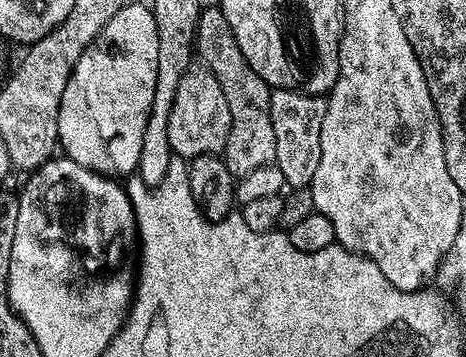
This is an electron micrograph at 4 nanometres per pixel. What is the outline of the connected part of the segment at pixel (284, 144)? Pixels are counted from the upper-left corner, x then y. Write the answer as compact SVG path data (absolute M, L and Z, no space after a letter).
M302 89L272 90L269 113L273 117L273 137L277 137L274 163L281 169L287 187L310 188L313 173L321 162L321 121L325 121L327 100L321 95L309 95Z

